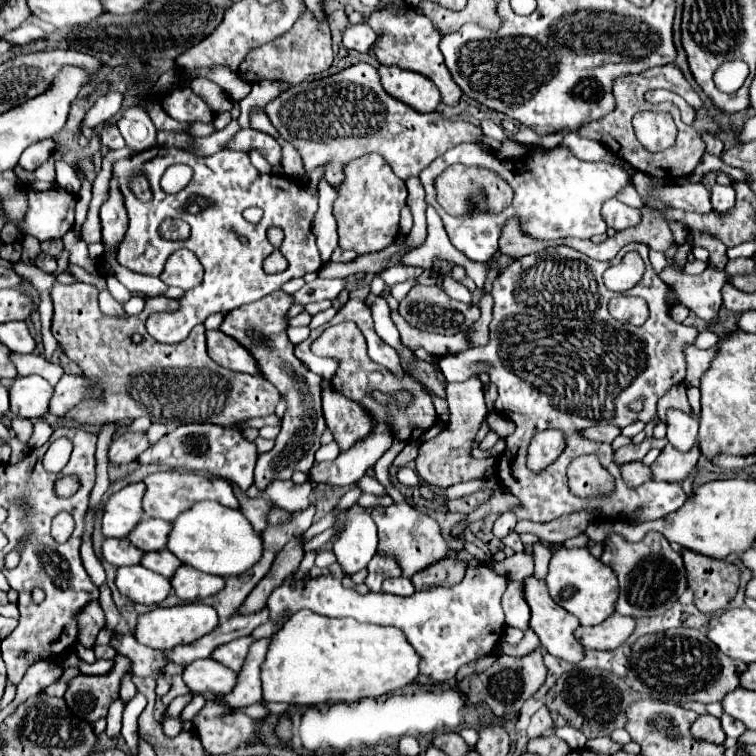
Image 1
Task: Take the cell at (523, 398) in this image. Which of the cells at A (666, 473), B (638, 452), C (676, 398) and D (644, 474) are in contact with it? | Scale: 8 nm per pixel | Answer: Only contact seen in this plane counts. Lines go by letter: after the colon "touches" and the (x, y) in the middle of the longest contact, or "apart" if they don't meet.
A: touches (665, 481)
B: touches (612, 459)
C: touches (665, 395)
D: touches (631, 487)

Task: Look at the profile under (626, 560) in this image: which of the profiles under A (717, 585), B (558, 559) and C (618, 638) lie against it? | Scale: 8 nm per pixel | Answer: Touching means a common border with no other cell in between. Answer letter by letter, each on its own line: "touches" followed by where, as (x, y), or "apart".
A: touches (685, 568)
B: touches (616, 579)
C: touches (624, 614)

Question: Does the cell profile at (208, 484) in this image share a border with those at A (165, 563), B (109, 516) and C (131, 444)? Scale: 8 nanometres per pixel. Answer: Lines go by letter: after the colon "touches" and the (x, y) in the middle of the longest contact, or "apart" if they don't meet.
A: apart
B: touches (142, 498)
C: apart

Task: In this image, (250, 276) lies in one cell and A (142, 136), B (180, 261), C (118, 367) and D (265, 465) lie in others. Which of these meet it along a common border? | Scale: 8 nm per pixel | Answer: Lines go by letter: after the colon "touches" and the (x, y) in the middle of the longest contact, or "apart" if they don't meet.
A: touches (145, 149)
B: touches (194, 255)
C: touches (168, 313)
D: touches (253, 301)

